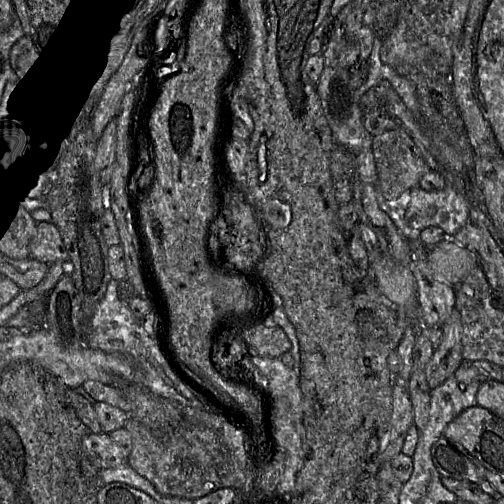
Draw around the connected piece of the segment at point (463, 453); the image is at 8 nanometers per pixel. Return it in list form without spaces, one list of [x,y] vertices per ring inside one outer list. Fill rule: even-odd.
[[[442,435],[431,446],[431,458],[439,474],[457,480],[479,483],[484,479],[483,467],[460,444]]]

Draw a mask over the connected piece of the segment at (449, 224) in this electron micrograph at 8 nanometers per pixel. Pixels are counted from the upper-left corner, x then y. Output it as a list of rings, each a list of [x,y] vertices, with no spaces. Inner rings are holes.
[[[447,182],[442,190],[426,192],[414,187],[393,200],[384,199],[377,193],[377,203],[408,241],[417,240],[421,231],[431,226],[441,228],[445,236],[453,236],[470,222],[467,199]]]

